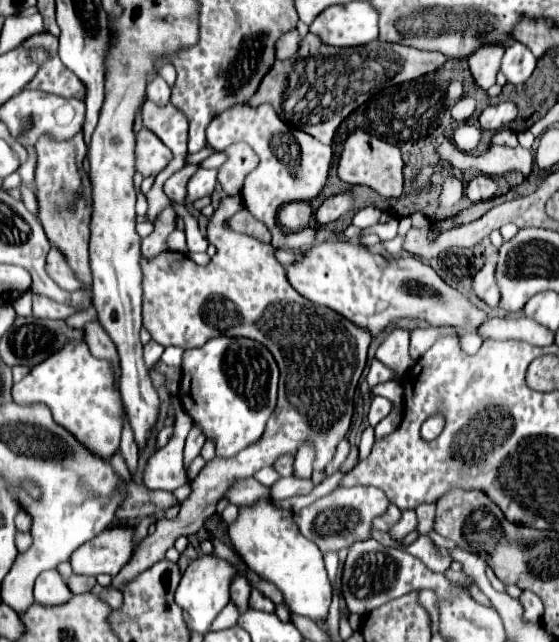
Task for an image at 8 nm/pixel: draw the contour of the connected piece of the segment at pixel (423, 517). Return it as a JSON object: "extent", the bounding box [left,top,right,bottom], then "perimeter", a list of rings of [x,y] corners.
{"extent":[417,505,435,535],"perimeter":[[[419,505],[417,507],[417,517],[419,517],[419,533],[429,535],[433,531],[433,521],[435,521],[435,505]]]}

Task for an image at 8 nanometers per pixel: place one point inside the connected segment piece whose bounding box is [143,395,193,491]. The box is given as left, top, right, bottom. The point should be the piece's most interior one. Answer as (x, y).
(165, 470)

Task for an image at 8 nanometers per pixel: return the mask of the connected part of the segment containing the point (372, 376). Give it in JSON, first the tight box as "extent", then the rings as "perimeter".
{"extent":[367,359,393,387],"perimeter":[[[375,359],[375,361],[371,363],[369,375],[367,375],[367,383],[369,383],[369,387],[375,387],[375,385],[379,385],[379,383],[391,381],[391,377],[393,377],[391,369],[387,369],[385,365],[381,365],[381,361]]]}

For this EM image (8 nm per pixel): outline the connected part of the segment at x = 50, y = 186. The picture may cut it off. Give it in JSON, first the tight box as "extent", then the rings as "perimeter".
{"extent":[35,135,91,289],"perimeter":[[[75,135],[69,141],[55,141],[41,137],[35,145],[37,151],[37,199],[39,199],[39,221],[57,249],[63,251],[75,275],[85,283],[85,289],[91,287],[91,269],[89,269],[89,221],[91,221],[91,183],[83,171],[83,159],[87,155],[87,145],[83,135]]]}

